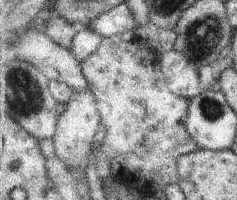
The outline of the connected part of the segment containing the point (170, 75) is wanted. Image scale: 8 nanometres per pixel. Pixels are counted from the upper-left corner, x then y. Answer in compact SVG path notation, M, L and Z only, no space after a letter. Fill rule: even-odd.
M179 49L163 52L163 68L167 74L167 82L178 94L188 99L194 99L201 93L201 74L199 67L189 57Z

